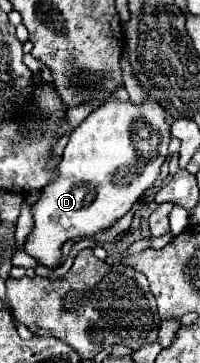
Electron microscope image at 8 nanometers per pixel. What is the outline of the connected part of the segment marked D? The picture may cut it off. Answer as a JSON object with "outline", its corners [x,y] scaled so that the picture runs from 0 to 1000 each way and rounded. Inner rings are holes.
{"outline":[[[750,264],[700,287],[660,275],[540,270],[500,298],[480,298],[430,331],[410,331],[340,375],[340,397],[290,452],[290,496],[220,518],[200,551],[170,562],[170,634],[130,656],[130,694],[170,705],[200,727],[240,738],[300,733],[300,683],[330,661],[390,650],[460,650],[490,634],[550,628],[590,601],[610,601],[710,534],[790,496],[800,457],[830,441],[850,397],[850,336],[830,331],[830,303]]]}

